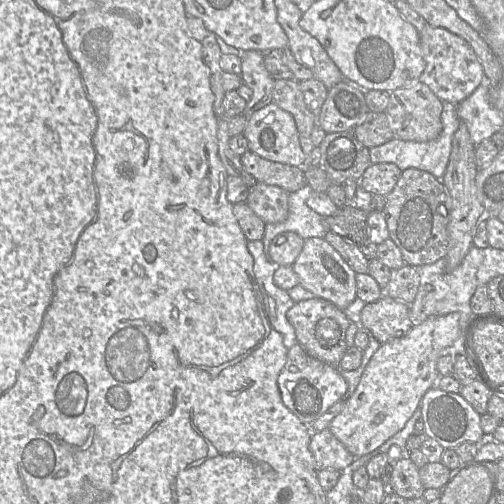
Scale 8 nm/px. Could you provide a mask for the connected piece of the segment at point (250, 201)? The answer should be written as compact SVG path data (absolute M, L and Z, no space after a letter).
M263 182L249 187L246 203L265 224L281 223L287 219L289 192Z

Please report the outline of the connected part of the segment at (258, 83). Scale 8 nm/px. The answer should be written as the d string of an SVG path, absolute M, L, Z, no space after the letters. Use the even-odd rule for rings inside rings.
M258 50L242 52L241 78L252 91L252 98L247 102L244 114L250 117L254 112L272 102L275 80L266 70L264 54Z

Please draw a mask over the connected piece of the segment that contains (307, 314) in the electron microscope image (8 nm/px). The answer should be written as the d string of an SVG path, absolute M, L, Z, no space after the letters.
M314 297L296 302L287 311L287 318L295 329L298 343L309 355L338 367L348 348L346 331L351 322L343 309L330 301Z

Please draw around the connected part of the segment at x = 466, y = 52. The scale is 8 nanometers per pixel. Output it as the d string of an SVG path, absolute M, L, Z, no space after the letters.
M426 25L419 32L420 47L425 69L419 82L427 85L442 101L458 105L470 96L481 84L484 70L471 46L458 35L444 28Z

